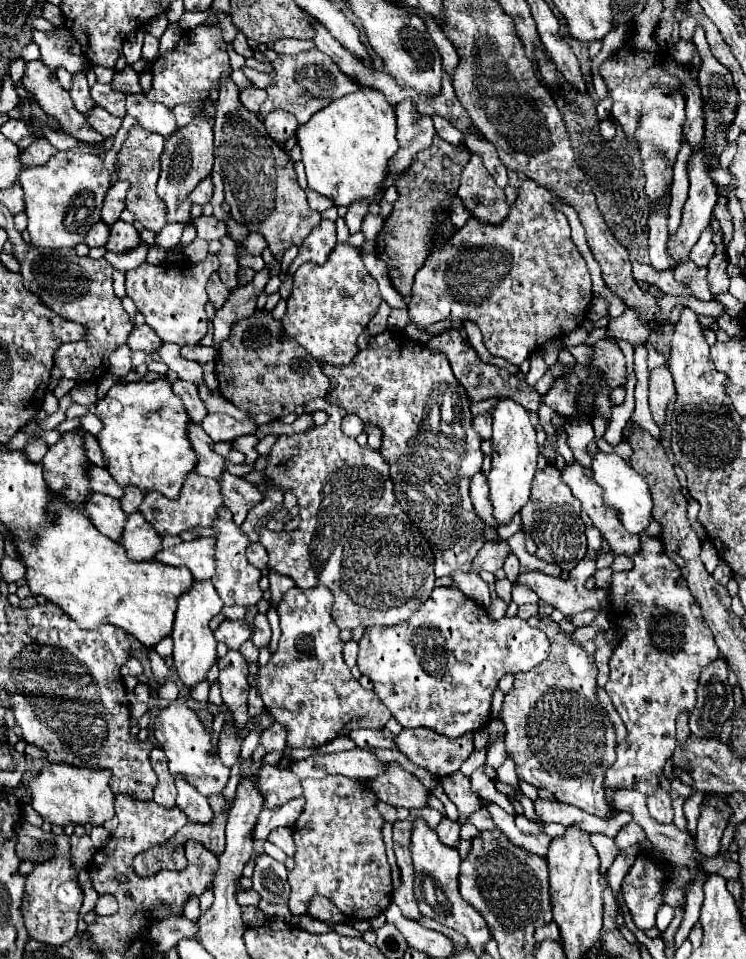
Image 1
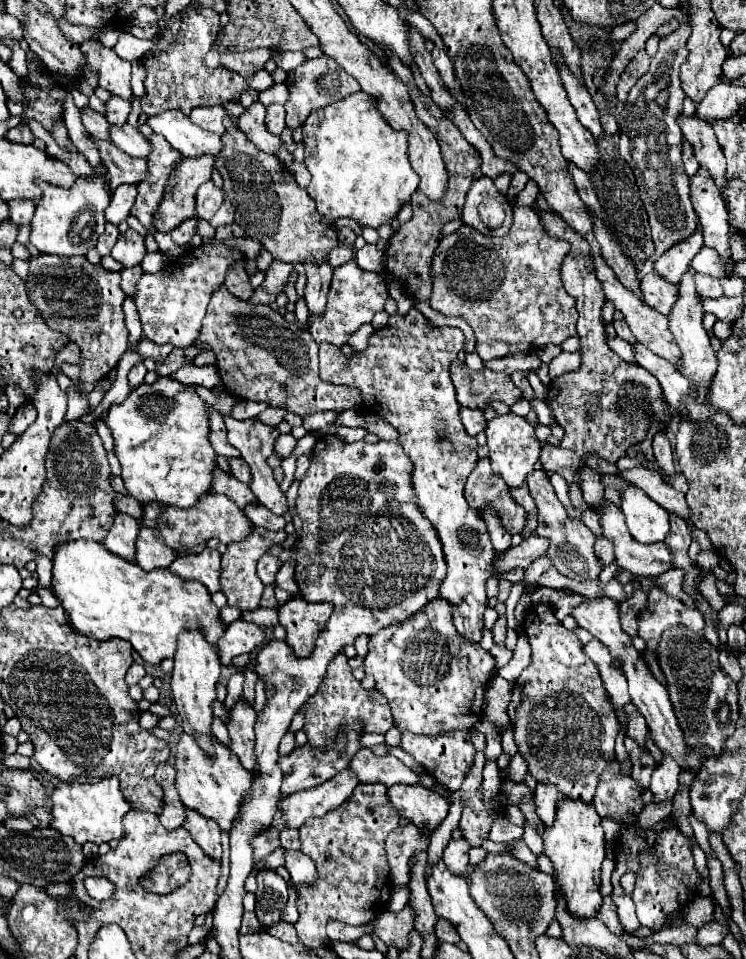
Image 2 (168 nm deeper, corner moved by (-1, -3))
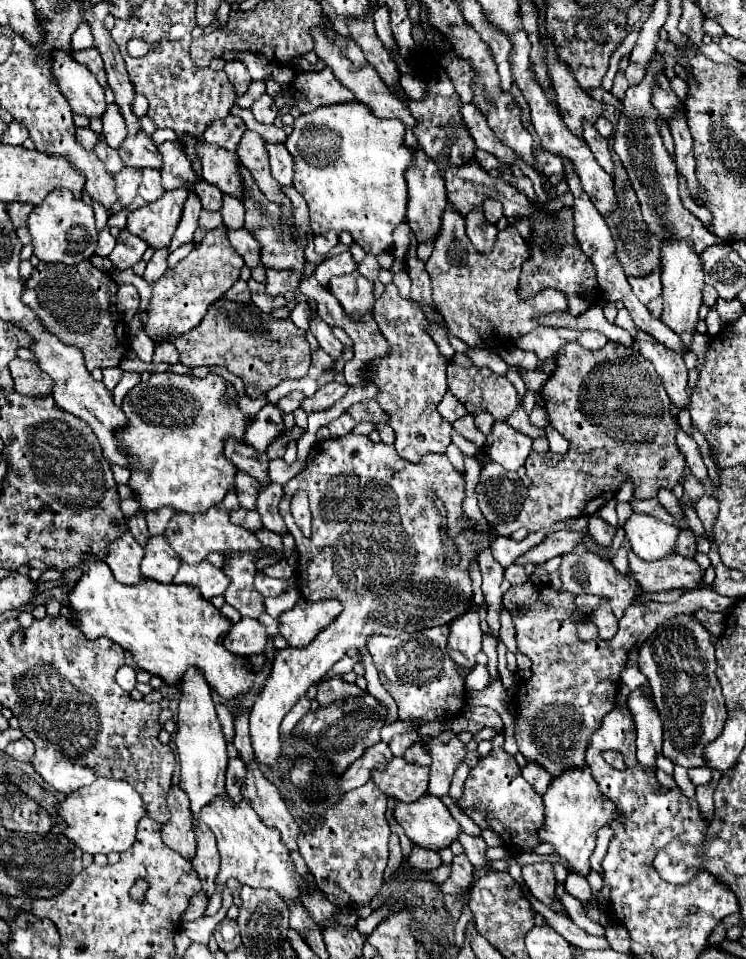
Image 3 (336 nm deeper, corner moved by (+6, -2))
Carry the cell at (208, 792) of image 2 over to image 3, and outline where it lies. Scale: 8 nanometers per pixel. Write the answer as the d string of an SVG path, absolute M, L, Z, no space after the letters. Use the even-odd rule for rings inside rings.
M231 798L223 800L223 804L209 804L209 808L203 808L203 812L199 814L199 822L207 824L213 830L217 838L217 848L221 852L217 892L213 894L213 898L205 908L205 916L213 916L221 908L221 892L229 878L237 878L241 884L251 888L275 890L283 900L301 904L299 896L303 890L307 890L307 886L303 884L301 876L295 872L285 842L281 840L279 832L275 832L275 828L267 828L265 824L261 824L259 816L255 816L255 810L251 810L247 800L241 800L237 808L233 808Z

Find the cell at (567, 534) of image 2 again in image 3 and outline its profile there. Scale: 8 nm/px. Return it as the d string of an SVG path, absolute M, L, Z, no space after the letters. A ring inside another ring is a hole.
M577 548L573 554L563 556L563 562L561 562L559 570L561 570L563 590L567 590L571 594L593 594L593 596L609 600L611 610L617 616L617 620L625 614L625 610L637 598L637 582L635 582L633 576L619 574L609 560L603 560L603 558L587 552L585 548Z

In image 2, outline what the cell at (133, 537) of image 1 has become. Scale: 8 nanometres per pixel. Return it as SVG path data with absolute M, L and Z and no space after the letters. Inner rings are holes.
M142 527L136 539L136 563L144 571L152 571L156 567L168 567L170 561L174 561L174 551L162 541L162 535L158 529Z

